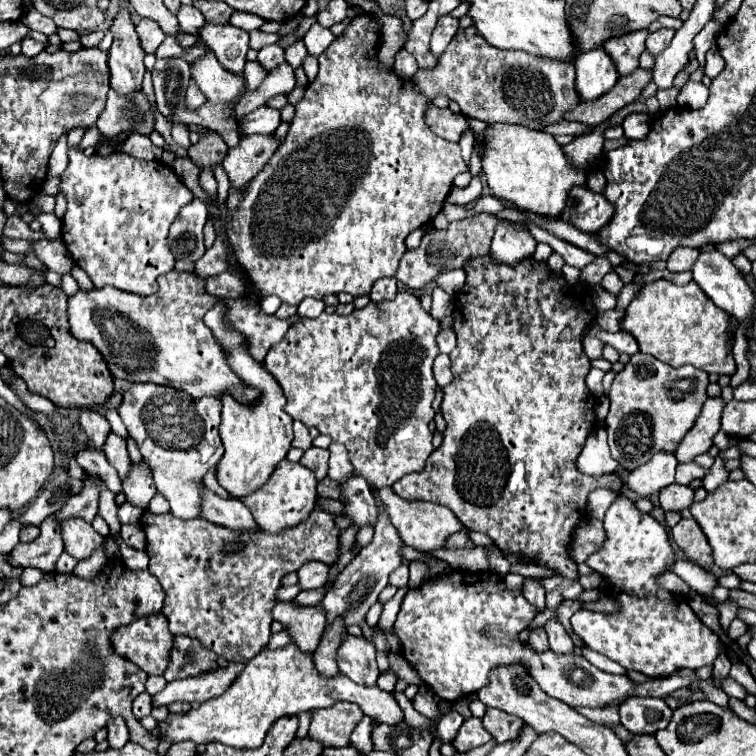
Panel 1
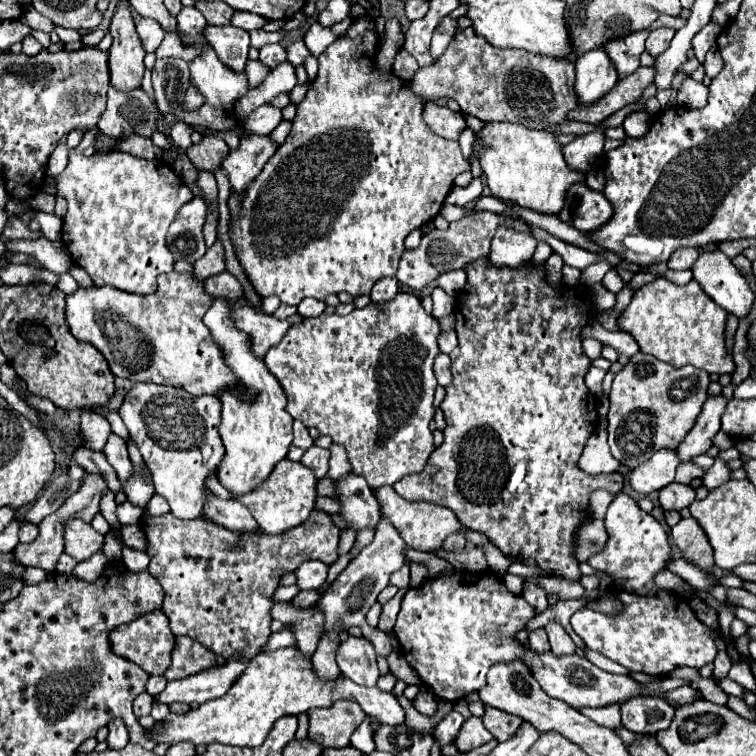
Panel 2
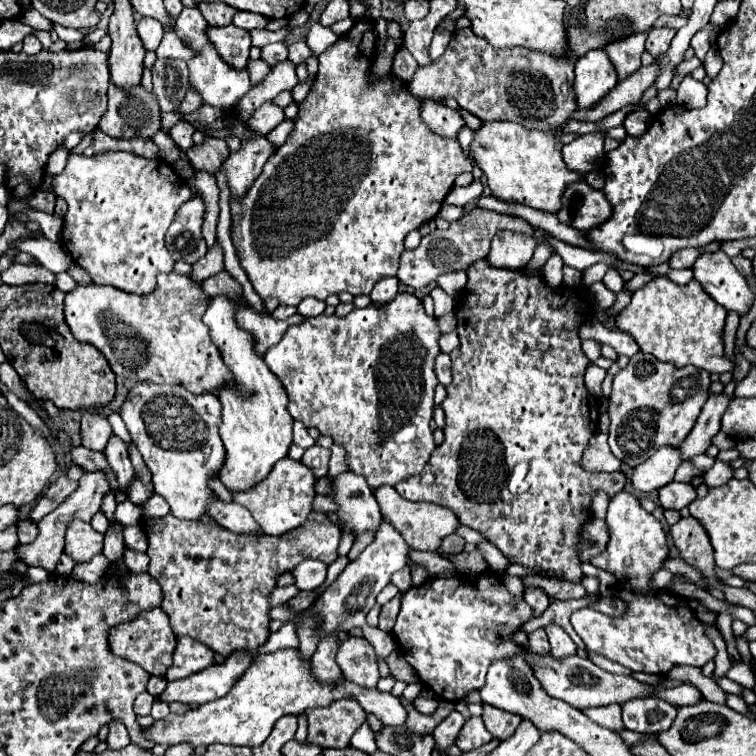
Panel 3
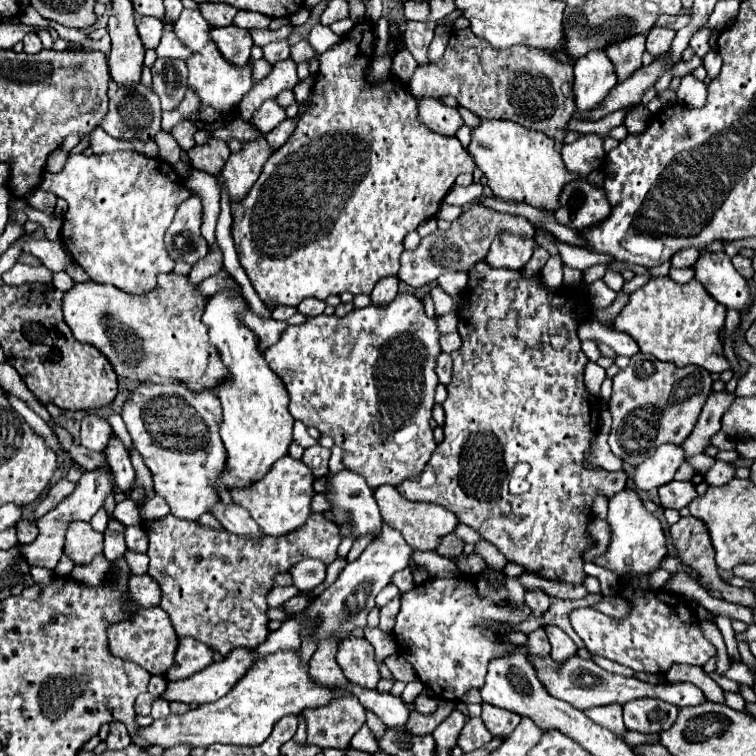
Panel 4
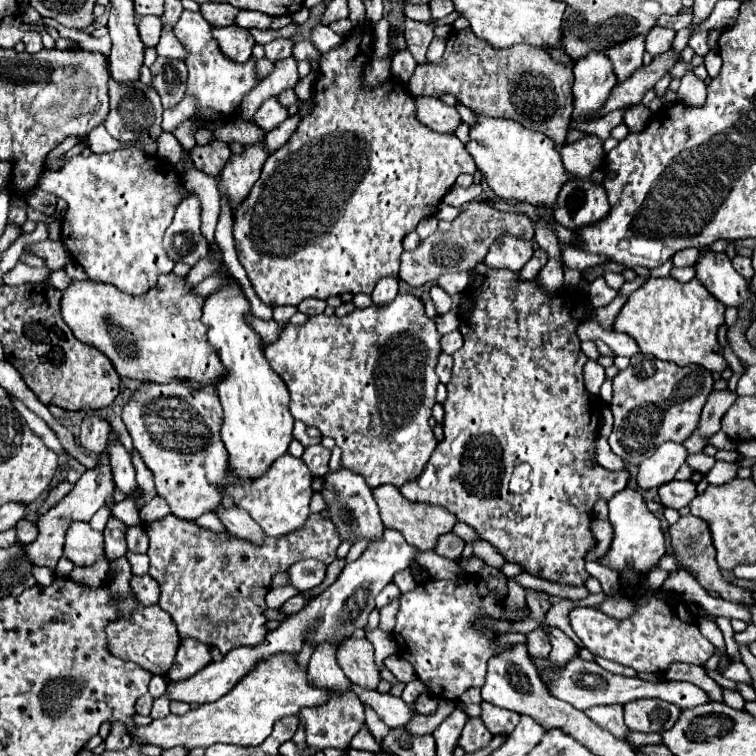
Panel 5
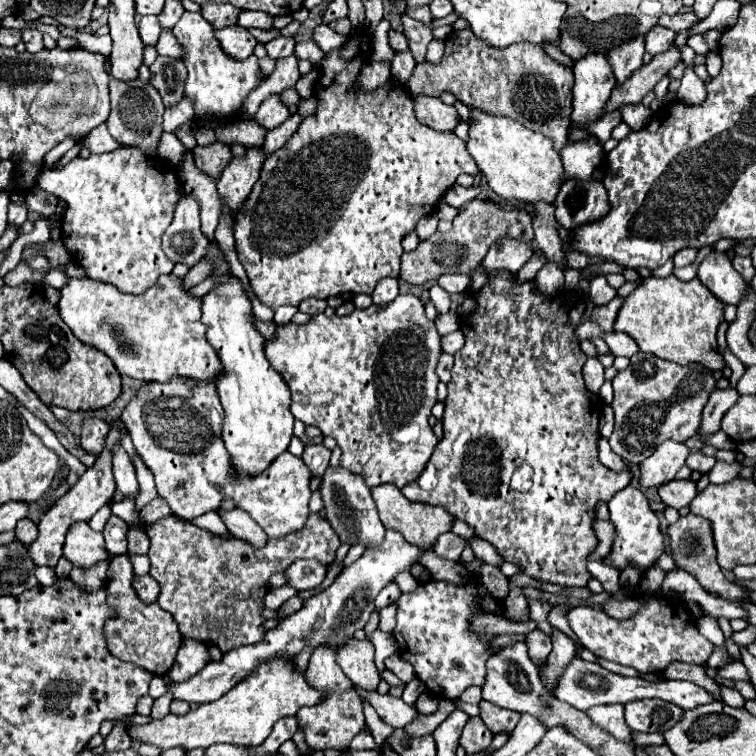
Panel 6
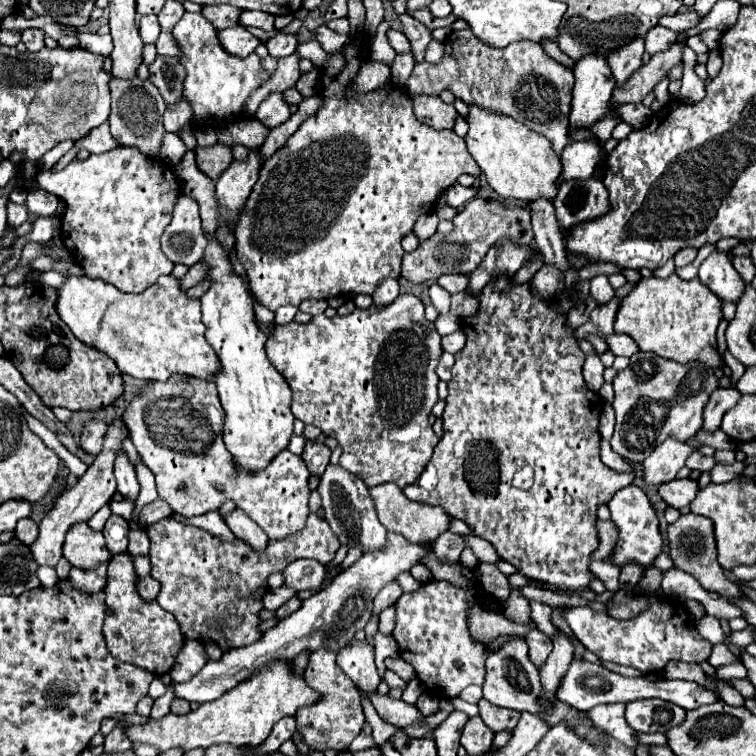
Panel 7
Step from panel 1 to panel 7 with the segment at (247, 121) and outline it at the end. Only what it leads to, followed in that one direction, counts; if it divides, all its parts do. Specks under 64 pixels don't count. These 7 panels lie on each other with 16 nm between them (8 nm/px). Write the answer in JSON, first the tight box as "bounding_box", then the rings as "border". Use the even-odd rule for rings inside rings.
{"bounding_box":[254,94,290,128],"border":[[[270,94],[258,108],[258,112],[254,114],[254,118],[258,122],[262,122],[266,128],[276,128],[282,122],[286,122],[290,118],[290,108],[288,104],[282,100],[282,94]]]}

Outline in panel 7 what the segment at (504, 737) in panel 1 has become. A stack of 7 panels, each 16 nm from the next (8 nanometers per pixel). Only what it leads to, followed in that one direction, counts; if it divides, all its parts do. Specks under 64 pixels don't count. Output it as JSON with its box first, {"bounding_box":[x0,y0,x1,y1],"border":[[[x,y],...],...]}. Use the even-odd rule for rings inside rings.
{"bounding_box":[478,700,520,732],"border":[[[480,700],[478,702],[480,708],[480,718],[484,720],[484,724],[492,730],[492,732],[502,732],[502,730],[512,730],[518,720],[520,720],[520,712],[512,712],[500,706],[490,704],[488,700]]]}

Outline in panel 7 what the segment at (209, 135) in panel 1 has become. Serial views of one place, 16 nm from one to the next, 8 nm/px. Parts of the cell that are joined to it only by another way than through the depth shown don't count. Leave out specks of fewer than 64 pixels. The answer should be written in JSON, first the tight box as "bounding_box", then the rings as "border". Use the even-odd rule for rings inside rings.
{"bounding_box":[194,144,234,180],"border":[[[214,144],[214,146],[208,146],[208,148],[200,148],[196,146],[194,148],[194,154],[196,154],[196,164],[198,168],[210,176],[212,180],[218,180],[220,174],[224,172],[224,168],[228,168],[230,160],[234,158],[232,152],[230,152],[230,146],[226,144]]]}

